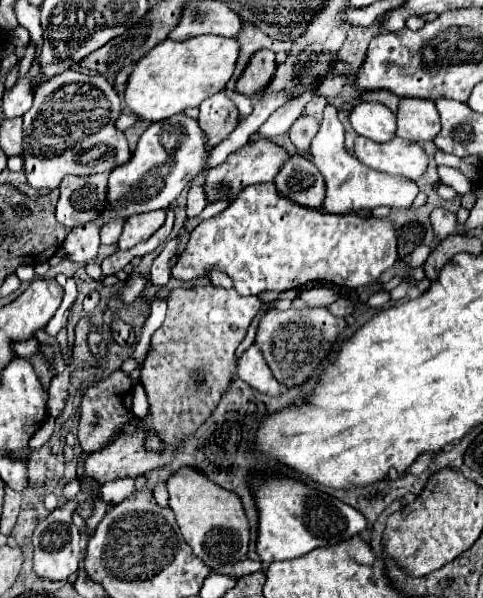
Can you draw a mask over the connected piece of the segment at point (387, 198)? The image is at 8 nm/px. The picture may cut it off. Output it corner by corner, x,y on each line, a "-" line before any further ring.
326,105
324,109
324,119
320,123
320,129
316,137
312,139
310,145
312,151
312,163
318,167
318,171
324,175
326,183
326,197
320,209
324,213
334,213
334,215
346,215
346,213
370,213
372,209
384,205
392,209
406,209
412,205
414,197
418,195
418,185
410,179
404,177
390,177
386,173
374,171
364,167
354,155
350,155
344,147
344,127
338,121
338,111
334,105

